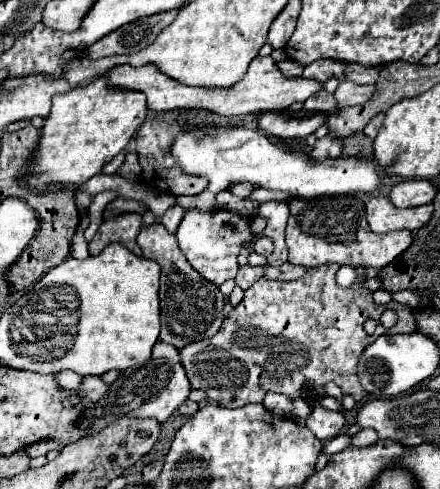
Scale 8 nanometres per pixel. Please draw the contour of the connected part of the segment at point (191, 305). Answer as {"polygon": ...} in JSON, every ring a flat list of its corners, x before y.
{"polygon":[[161,223,141,227,137,235,137,245,147,259,153,259,161,265,161,341,175,345,177,349,213,337,223,323,223,305,225,299,217,285,203,279,181,253,175,235,167,233]]}

